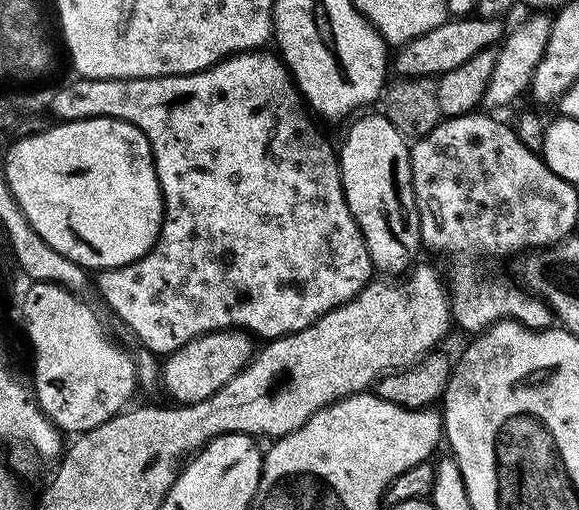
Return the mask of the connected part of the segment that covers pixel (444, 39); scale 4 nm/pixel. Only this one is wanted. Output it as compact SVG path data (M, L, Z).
M451 17L446 23L437 25L421 37L411 39L402 44L393 55L393 71L396 76L410 77L426 75L438 77L449 73L449 69L457 69L457 65L465 65L469 57L477 57L477 53L494 48L504 38L504 24L498 19L481 19L478 17Z

